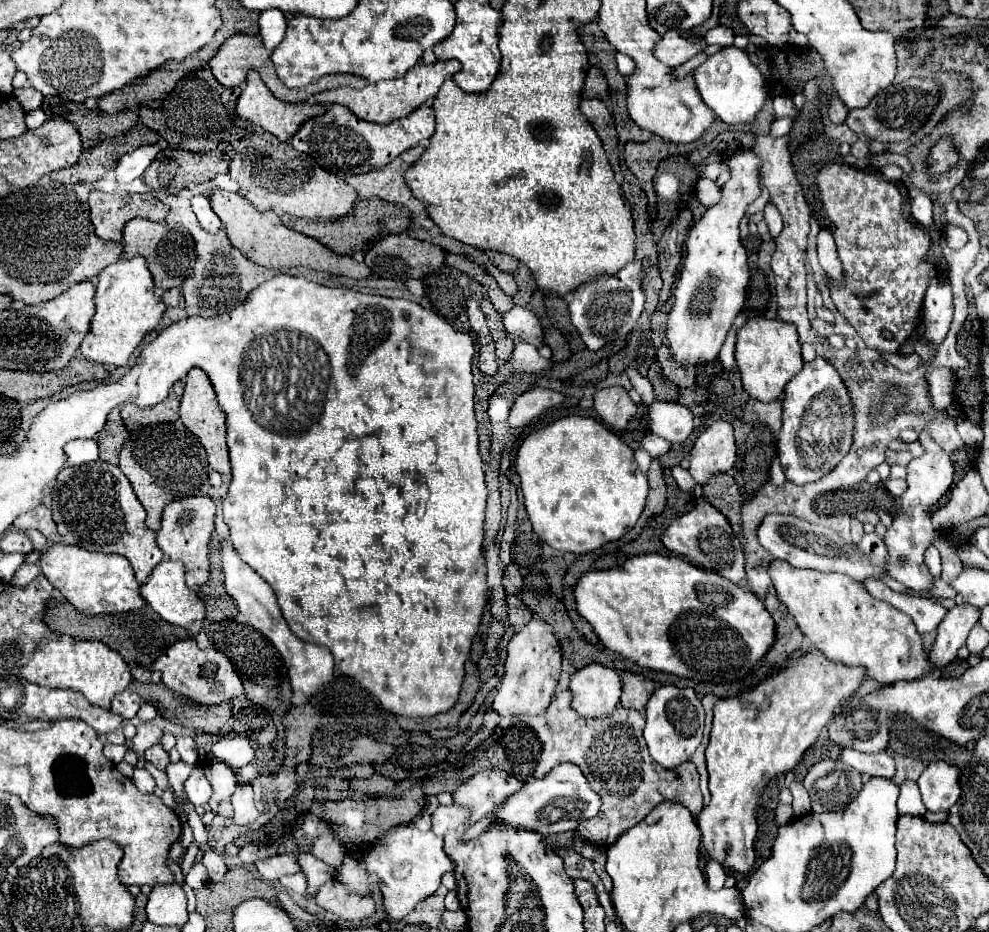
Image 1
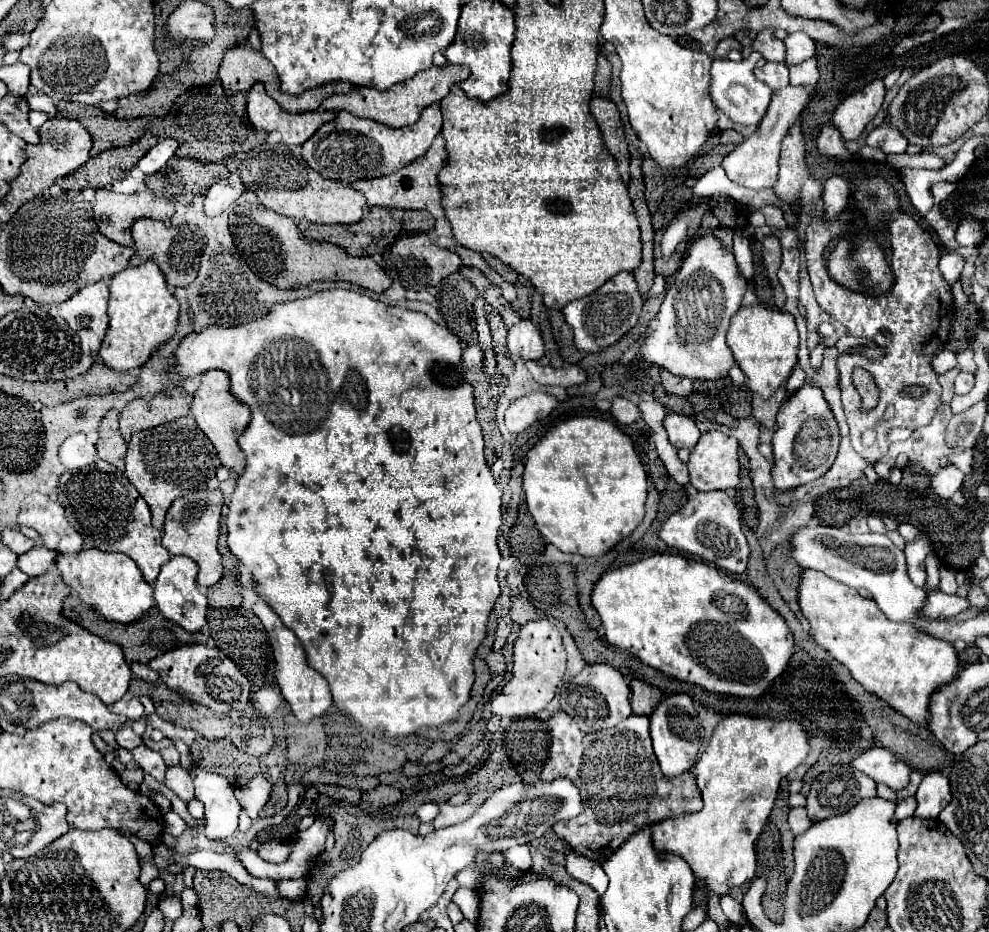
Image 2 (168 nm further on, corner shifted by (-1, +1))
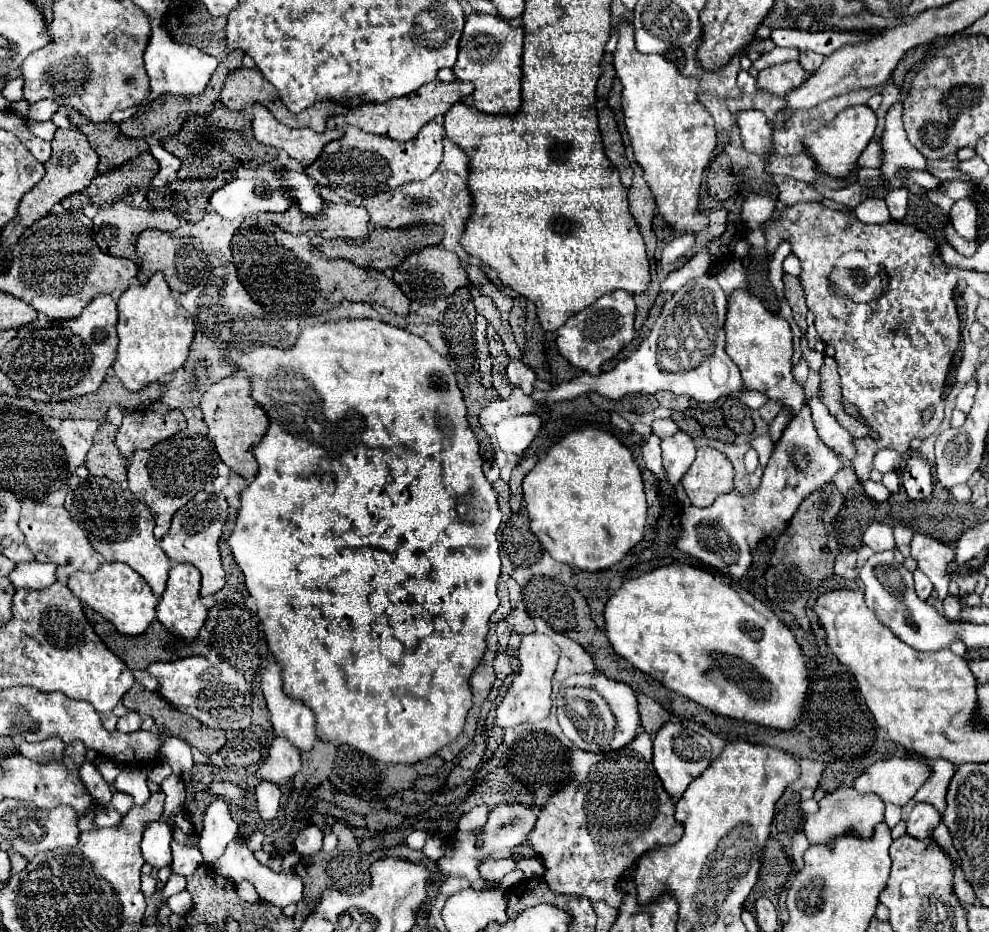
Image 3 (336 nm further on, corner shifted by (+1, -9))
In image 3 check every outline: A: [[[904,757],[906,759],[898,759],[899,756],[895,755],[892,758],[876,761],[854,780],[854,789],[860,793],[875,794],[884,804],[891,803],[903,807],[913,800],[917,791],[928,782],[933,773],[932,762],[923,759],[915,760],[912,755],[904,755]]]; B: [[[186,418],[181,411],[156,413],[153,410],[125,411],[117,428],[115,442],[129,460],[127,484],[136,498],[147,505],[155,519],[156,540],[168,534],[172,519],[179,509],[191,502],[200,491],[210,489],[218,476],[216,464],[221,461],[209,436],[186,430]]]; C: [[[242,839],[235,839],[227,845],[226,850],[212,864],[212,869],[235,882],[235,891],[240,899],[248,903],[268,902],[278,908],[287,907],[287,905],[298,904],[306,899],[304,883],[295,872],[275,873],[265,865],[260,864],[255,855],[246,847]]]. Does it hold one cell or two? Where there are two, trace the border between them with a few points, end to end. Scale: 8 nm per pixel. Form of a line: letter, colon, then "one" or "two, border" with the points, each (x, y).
A: one
B: two, border (185, 430), (179, 430), (149, 448), (139, 448), (128, 459)
C: two, border (235, 884), (241, 879), (246, 879), (262, 900)

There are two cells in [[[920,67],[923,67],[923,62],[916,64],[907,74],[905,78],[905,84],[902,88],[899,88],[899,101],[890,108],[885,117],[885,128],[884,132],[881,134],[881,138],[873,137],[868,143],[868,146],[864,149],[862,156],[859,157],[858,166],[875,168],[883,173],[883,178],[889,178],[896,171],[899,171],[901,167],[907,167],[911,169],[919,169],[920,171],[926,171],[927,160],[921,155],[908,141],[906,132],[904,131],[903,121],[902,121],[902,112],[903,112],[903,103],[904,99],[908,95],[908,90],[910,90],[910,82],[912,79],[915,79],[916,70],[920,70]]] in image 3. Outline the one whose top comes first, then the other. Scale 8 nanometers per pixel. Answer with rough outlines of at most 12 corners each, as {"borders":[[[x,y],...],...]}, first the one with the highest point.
{"borders":[[[919,62],[899,88],[899,101],[881,134],[884,179],[901,167],[926,171],[927,160],[908,141],[904,99]],[[873,137],[859,157],[858,166],[883,166],[881,138]]]}

